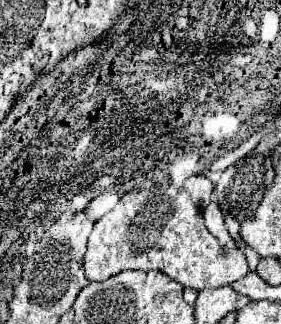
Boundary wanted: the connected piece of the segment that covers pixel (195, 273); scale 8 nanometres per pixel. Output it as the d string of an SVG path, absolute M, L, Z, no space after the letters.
M172 184L156 188L160 193L157 197L156 190L152 190L152 198L150 194L122 196L116 210L110 210L94 222L84 256L84 272L88 280L104 280L126 268L144 268L164 272L182 286L204 290L230 284L248 272L246 258L240 250L222 254L218 240L204 226L200 208L192 202L190 194L184 190L184 184L182 188Z

